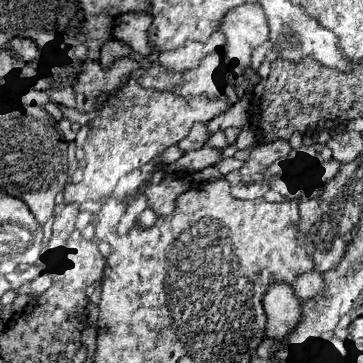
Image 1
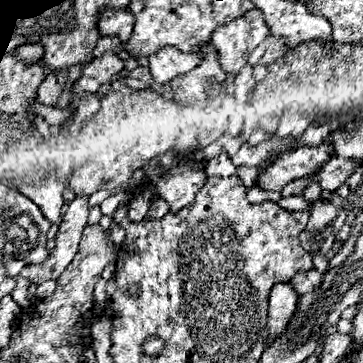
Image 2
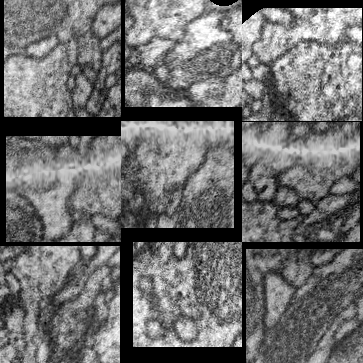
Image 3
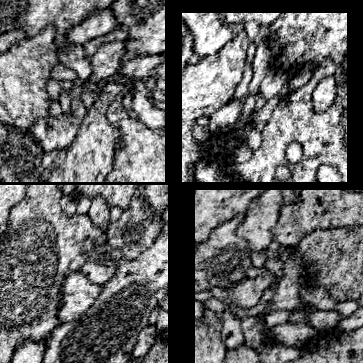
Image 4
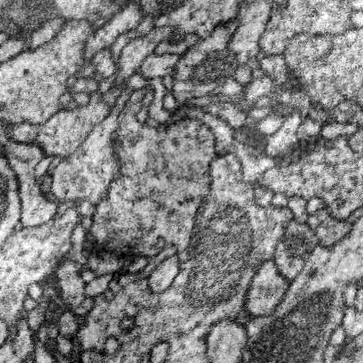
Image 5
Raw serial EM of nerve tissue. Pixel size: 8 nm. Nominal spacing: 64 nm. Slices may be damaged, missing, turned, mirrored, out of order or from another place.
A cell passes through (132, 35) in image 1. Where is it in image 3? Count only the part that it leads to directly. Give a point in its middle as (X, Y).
(109, 18)

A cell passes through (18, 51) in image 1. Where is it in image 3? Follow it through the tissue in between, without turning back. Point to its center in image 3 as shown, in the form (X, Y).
(40, 49)

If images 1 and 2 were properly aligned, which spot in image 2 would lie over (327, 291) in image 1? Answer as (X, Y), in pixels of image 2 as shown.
(330, 289)

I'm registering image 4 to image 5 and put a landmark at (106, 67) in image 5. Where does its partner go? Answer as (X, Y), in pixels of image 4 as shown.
(82, 69)

